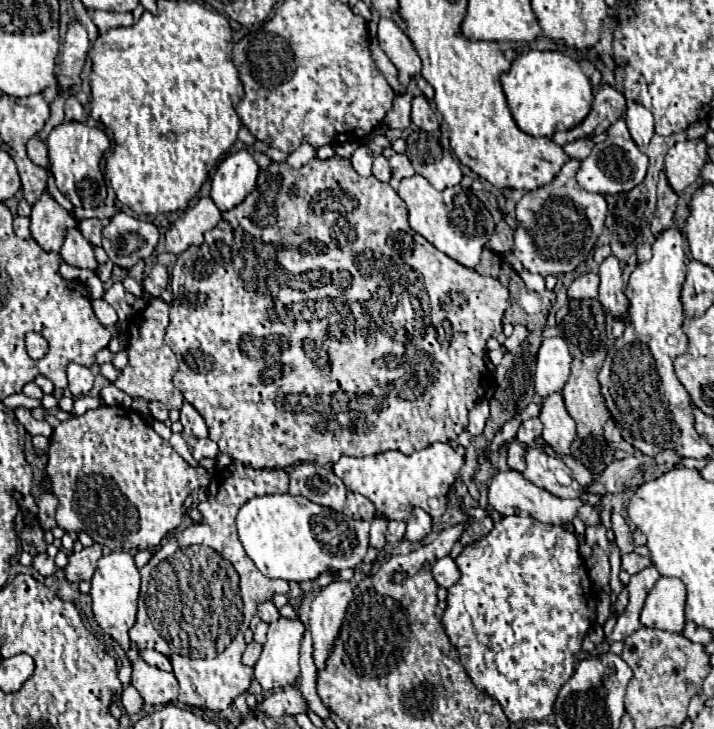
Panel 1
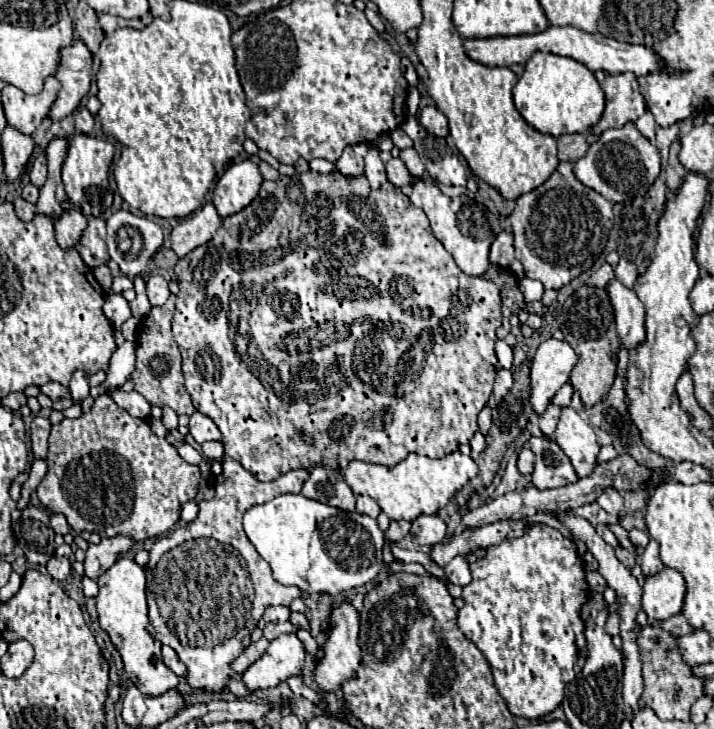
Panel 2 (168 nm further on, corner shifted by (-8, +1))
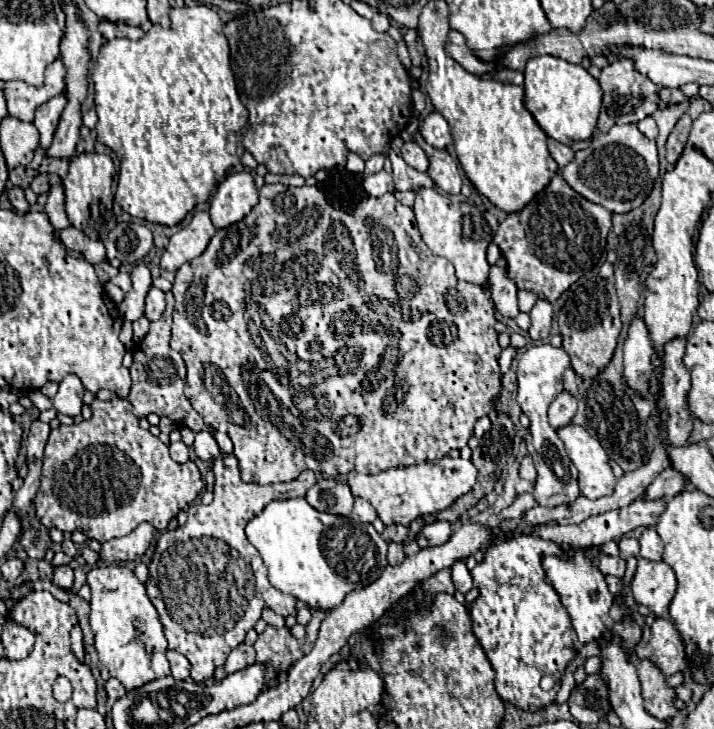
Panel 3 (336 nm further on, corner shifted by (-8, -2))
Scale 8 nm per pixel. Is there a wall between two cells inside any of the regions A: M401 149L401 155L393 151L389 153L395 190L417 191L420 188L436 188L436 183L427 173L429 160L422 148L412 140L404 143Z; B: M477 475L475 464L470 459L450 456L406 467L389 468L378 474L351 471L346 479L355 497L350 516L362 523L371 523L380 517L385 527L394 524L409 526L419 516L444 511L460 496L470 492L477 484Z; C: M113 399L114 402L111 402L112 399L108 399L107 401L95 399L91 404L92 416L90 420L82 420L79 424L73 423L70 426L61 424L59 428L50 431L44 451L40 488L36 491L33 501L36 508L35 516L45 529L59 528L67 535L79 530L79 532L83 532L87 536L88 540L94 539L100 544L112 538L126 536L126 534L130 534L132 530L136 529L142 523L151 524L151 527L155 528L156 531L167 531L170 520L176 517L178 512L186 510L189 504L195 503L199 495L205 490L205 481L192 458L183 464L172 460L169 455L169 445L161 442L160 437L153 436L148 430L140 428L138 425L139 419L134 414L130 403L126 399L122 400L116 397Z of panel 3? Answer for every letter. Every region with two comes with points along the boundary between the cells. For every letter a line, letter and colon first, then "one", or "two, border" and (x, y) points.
A: two, border (401, 155), (410, 166), (426, 173)
B: two, border (355, 497), (365, 499), (378, 516)
C: one

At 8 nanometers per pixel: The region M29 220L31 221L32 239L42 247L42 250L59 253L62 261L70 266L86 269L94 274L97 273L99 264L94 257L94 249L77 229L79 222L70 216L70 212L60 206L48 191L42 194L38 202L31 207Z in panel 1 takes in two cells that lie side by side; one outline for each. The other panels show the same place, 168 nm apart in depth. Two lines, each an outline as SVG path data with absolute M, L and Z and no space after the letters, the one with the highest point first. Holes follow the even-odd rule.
M48 191L31 207L29 220L32 239L42 250L55 253L62 249L67 231L79 225L79 222L70 216L70 212L60 206Z
M71 227L63 239L62 249L59 250L62 261L70 266L86 269L94 274L98 271L98 262L94 257L94 249L77 228Z

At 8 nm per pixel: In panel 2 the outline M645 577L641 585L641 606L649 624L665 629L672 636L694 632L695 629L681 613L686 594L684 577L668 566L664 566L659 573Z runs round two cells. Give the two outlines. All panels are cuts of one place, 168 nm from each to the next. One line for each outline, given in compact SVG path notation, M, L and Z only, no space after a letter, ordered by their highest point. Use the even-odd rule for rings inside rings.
M664 566L659 573L645 577L641 585L641 606L649 624L654 624L655 621L665 621L682 612L686 581L678 571Z
M677 613L665 621L655 621L653 626L665 629L672 636L681 636L694 632L694 628L686 621L682 613Z

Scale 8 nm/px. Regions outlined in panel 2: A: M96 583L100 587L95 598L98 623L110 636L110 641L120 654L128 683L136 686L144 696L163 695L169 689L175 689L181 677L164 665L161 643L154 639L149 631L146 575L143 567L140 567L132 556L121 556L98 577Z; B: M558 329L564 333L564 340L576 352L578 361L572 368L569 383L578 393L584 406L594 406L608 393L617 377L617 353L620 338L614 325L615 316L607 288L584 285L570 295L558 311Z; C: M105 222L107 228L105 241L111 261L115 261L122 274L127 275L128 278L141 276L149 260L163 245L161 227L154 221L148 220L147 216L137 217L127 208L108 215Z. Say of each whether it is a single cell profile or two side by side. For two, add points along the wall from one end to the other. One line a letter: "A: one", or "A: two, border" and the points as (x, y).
A: one
B: one
C: one

